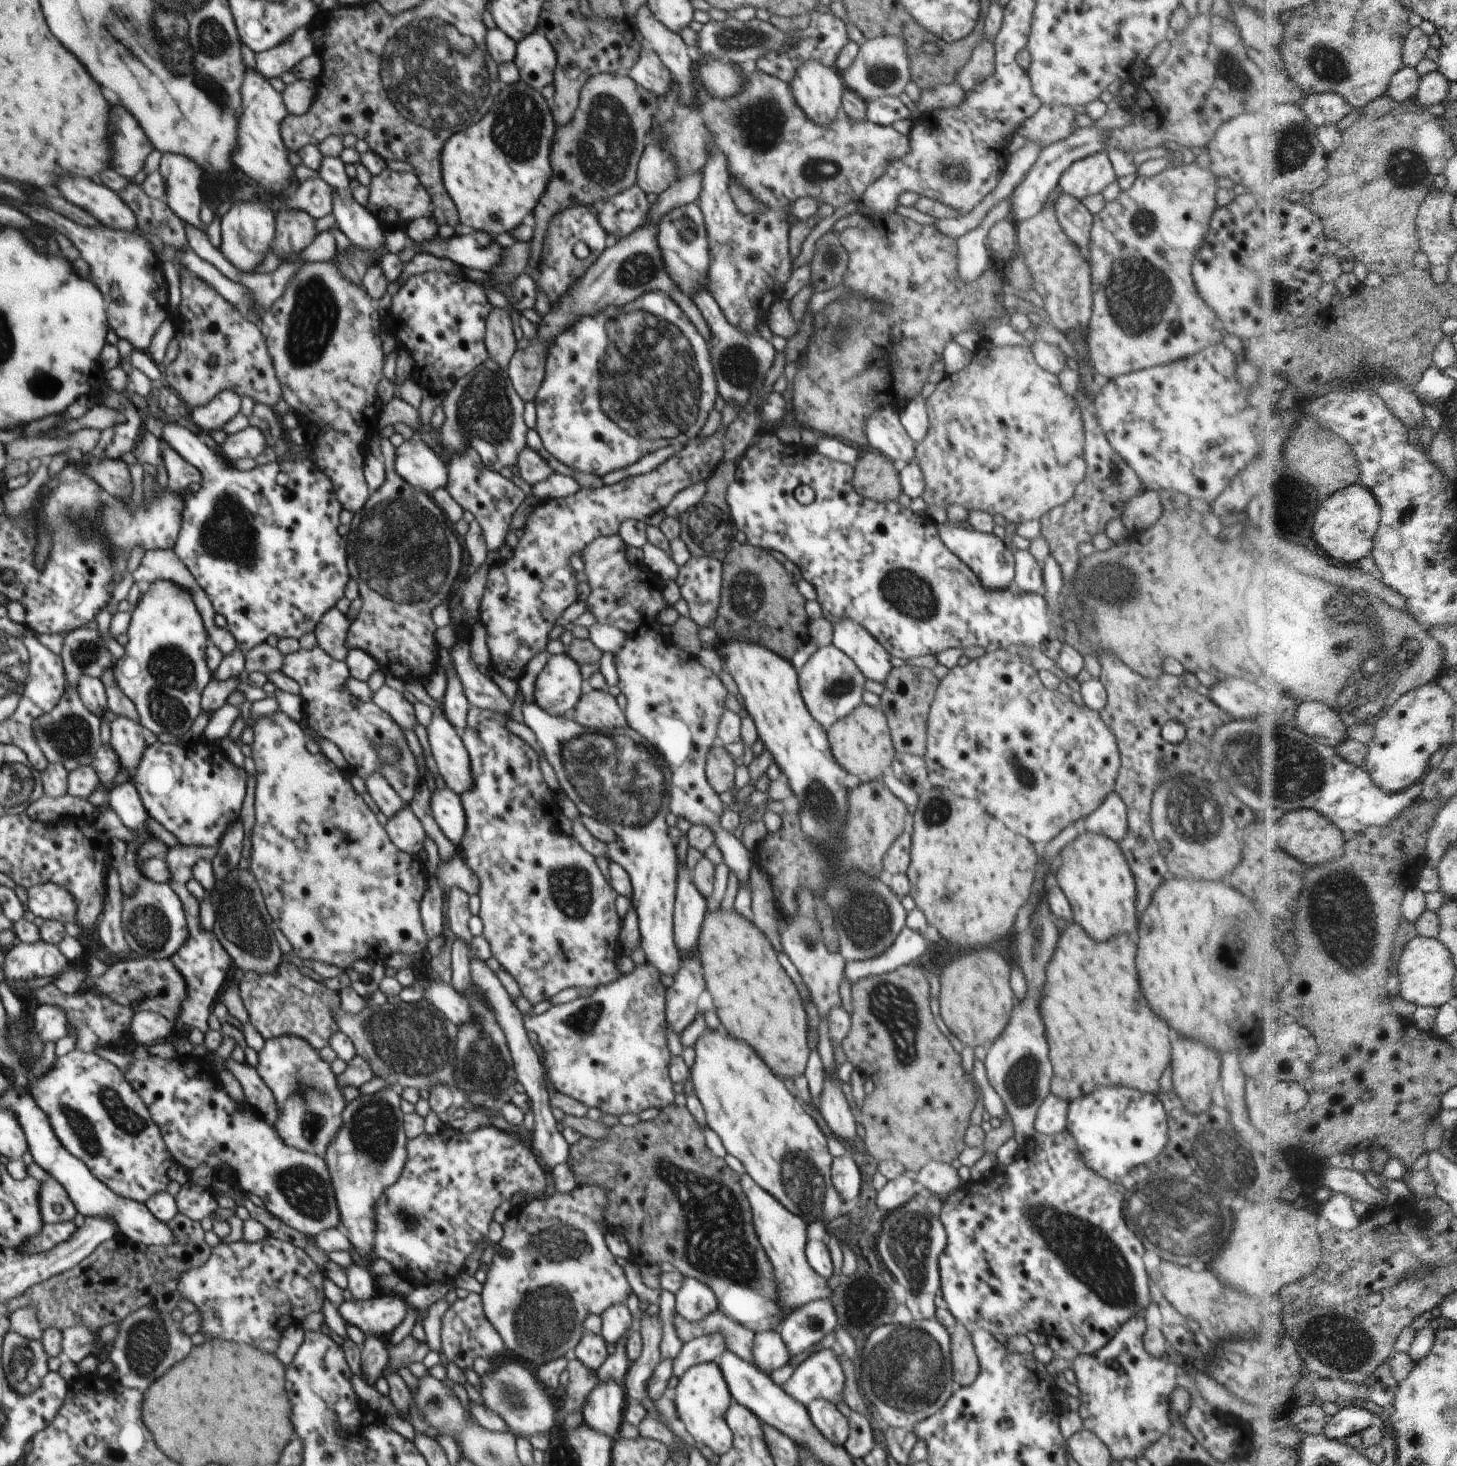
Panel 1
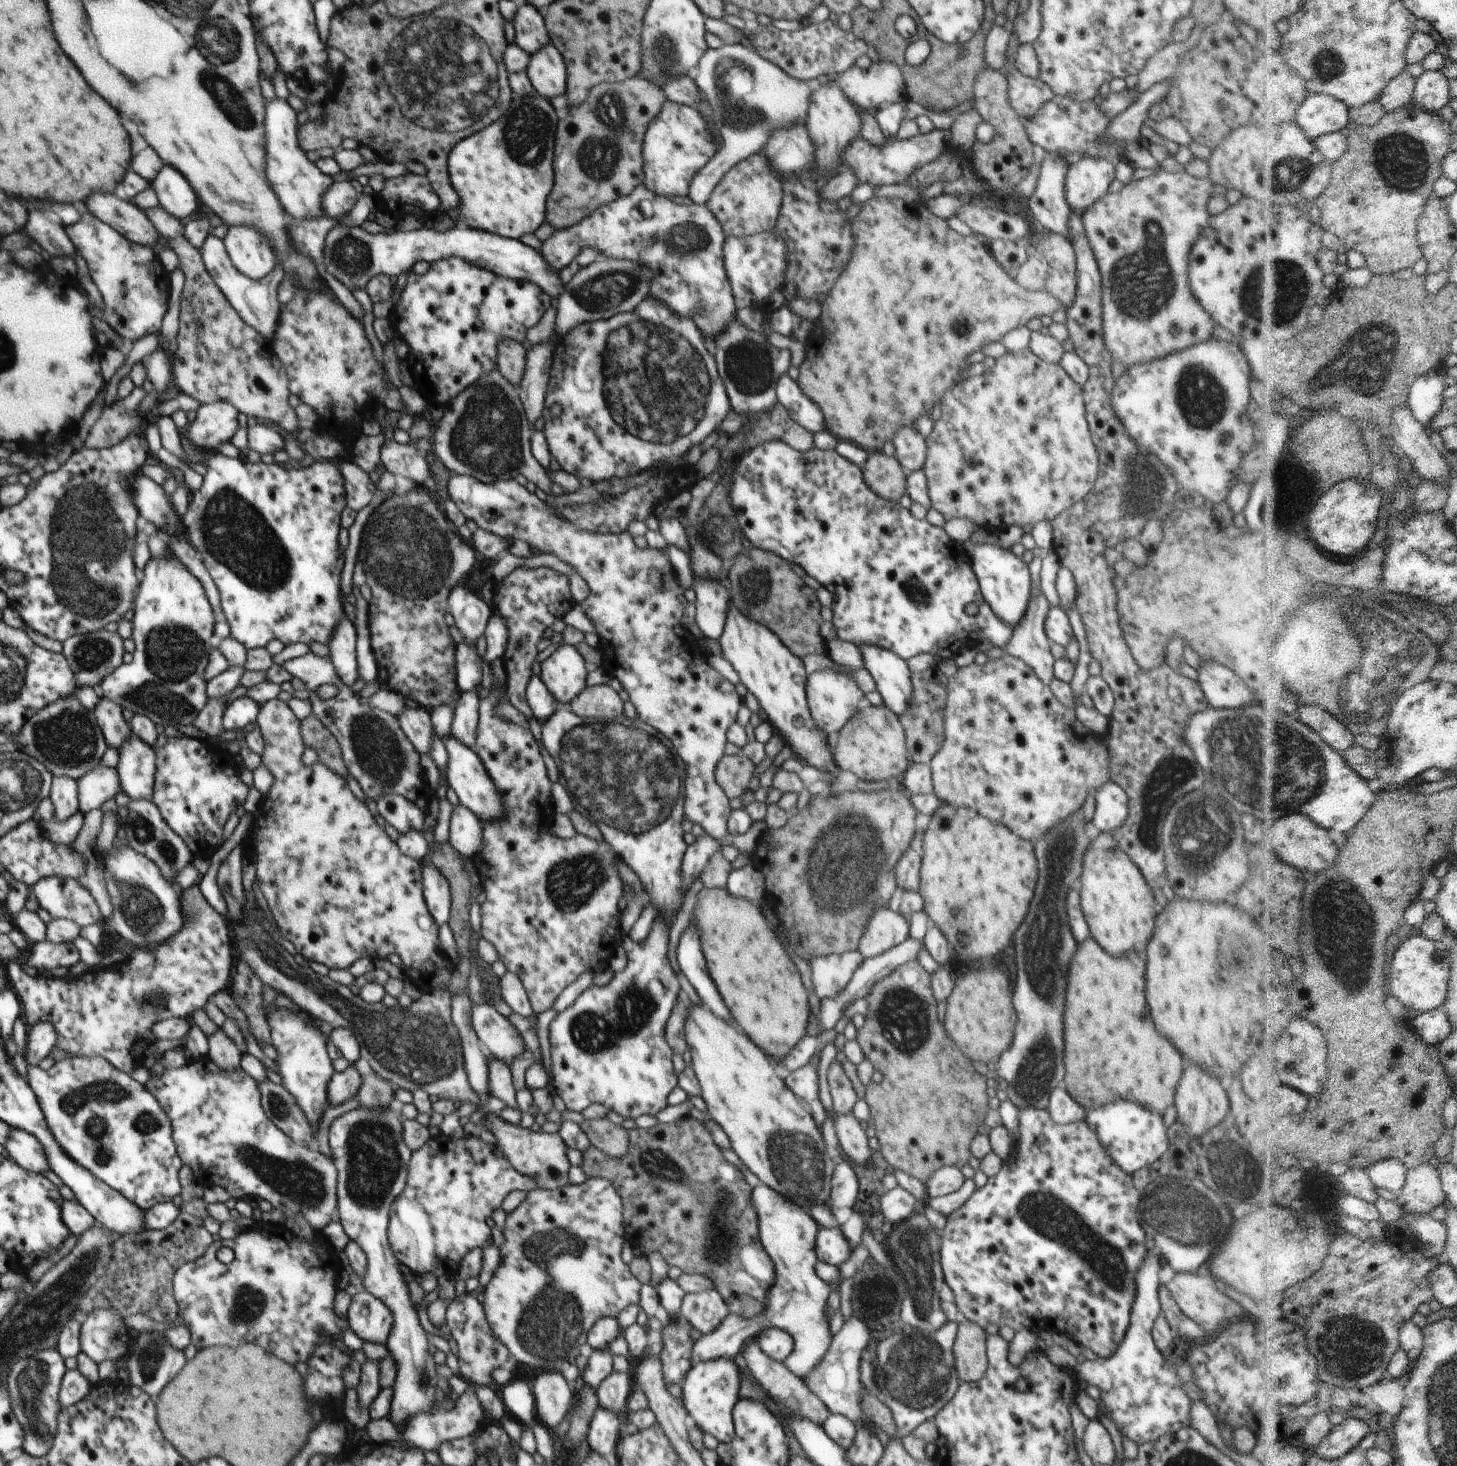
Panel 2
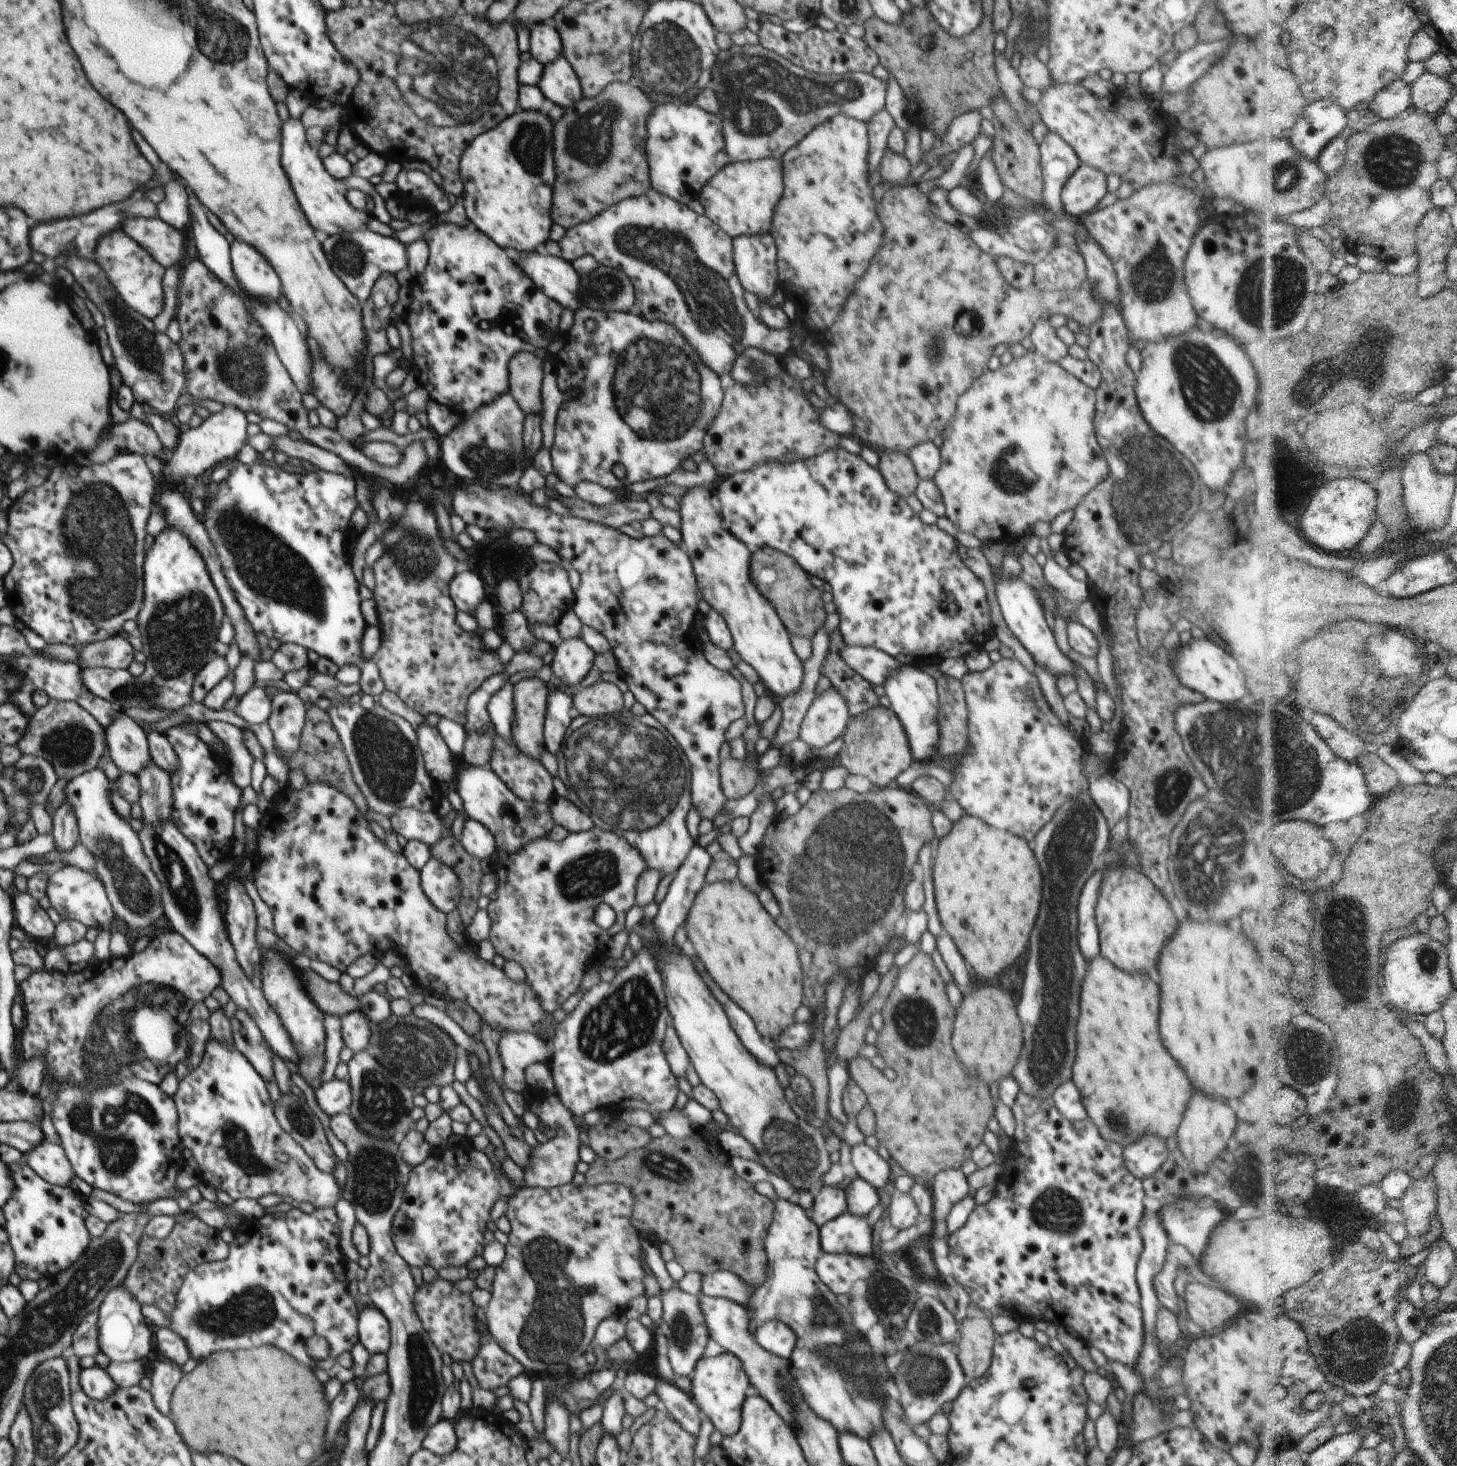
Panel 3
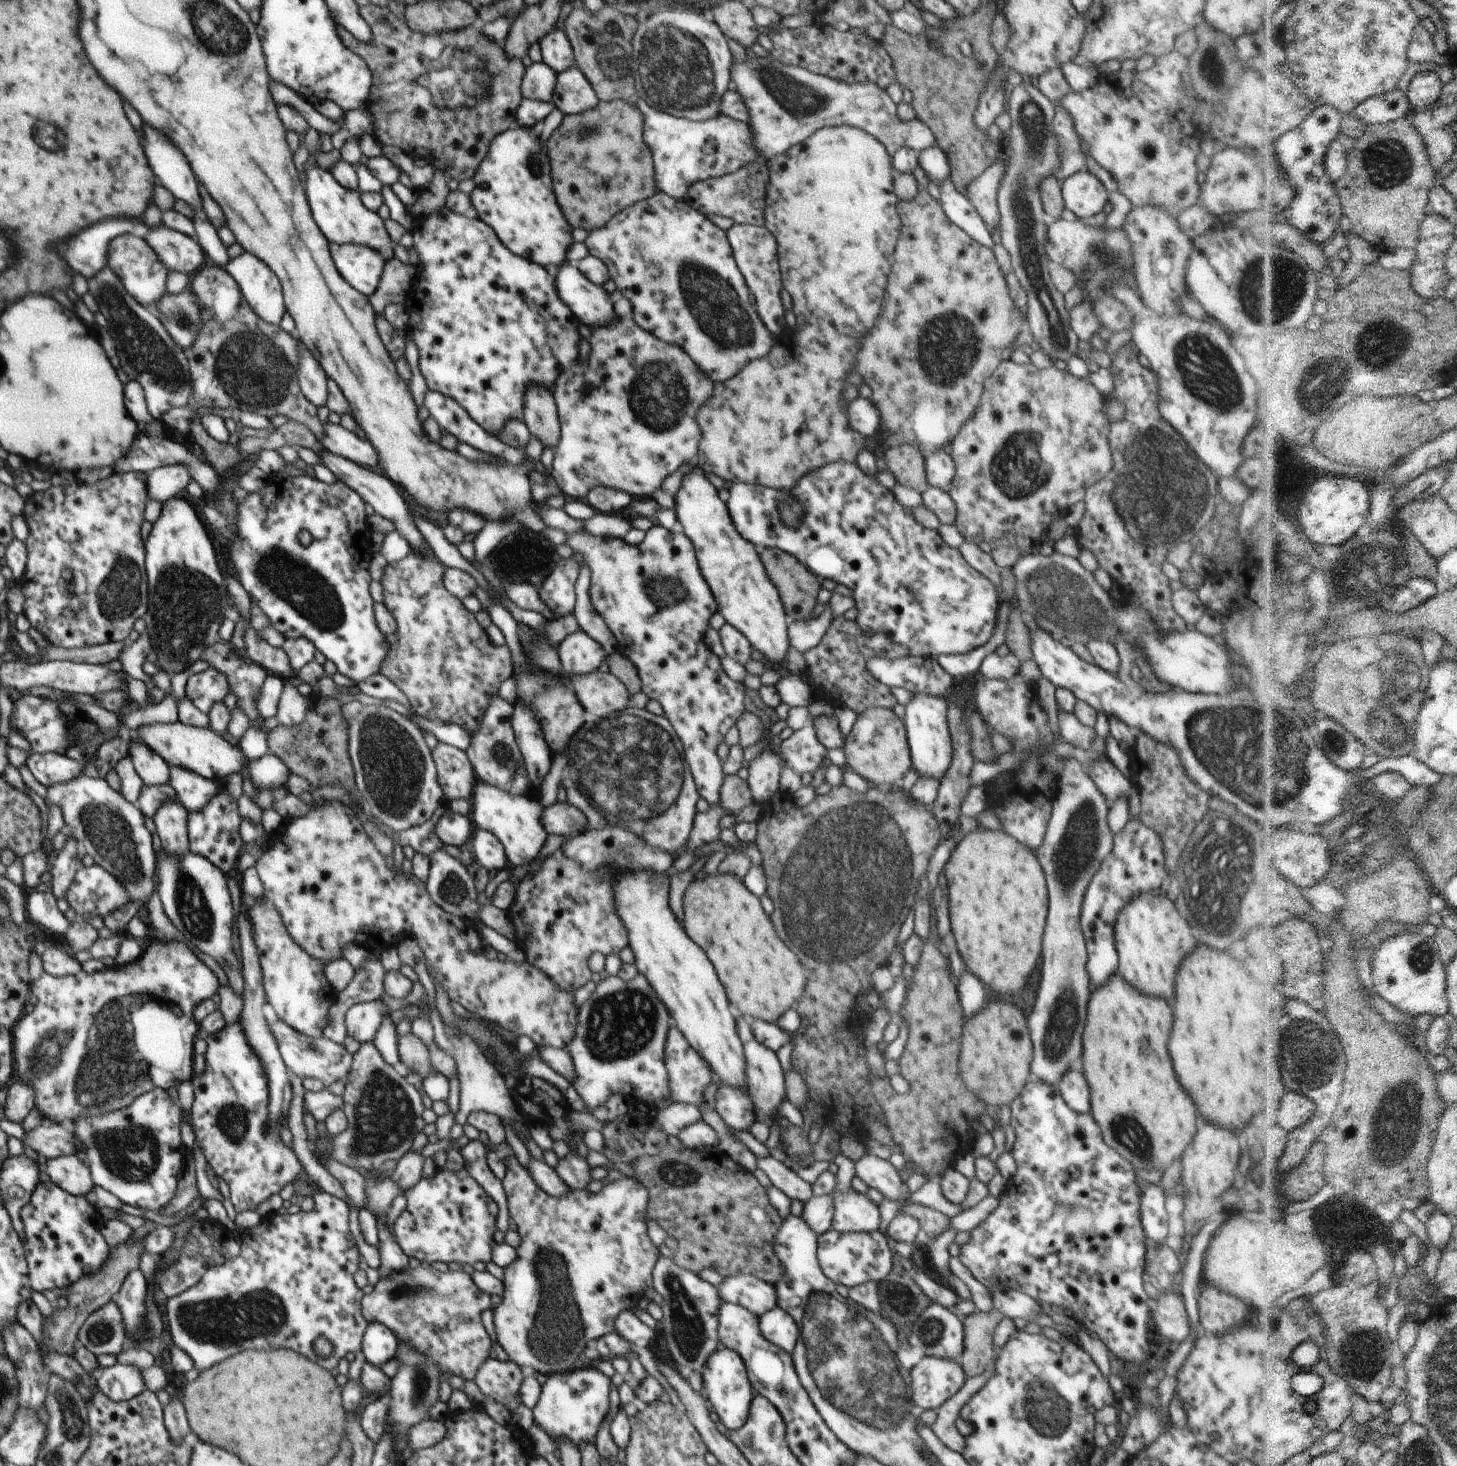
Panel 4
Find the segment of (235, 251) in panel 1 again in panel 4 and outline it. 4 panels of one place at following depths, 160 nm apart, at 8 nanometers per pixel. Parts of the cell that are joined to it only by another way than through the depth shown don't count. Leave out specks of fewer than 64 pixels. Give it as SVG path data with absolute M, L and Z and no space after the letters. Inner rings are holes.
M243 252L240 256L230 260L226 270L234 277L238 283L239 291L252 307L252 310L266 322L278 326L282 316L286 314L284 300L282 300L281 282L276 278L274 272L264 264L257 256L248 252Z

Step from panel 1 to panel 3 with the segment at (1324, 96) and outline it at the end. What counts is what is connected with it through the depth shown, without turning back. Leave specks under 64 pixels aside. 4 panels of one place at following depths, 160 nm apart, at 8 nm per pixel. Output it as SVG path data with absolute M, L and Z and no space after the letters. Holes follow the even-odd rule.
M1333 100L1311 103L1293 130L1291 140L1300 154L1319 162L1325 148L1349 126L1349 113Z

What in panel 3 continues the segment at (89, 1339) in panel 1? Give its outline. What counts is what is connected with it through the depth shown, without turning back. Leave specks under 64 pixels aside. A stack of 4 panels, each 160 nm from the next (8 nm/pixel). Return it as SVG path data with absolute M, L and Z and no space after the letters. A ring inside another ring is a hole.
M126 1285L113 1288L97 1310L99 1347L112 1362L134 1362L144 1360L152 1350L151 1323L142 1315L142 1305Z

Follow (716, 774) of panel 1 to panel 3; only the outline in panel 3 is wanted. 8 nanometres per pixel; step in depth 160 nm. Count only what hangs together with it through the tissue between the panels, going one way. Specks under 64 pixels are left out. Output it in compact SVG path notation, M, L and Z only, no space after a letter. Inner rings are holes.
M748 753L742 759L722 760L719 768L719 777L724 796L727 799L741 799L750 794L759 779L760 767L758 754Z

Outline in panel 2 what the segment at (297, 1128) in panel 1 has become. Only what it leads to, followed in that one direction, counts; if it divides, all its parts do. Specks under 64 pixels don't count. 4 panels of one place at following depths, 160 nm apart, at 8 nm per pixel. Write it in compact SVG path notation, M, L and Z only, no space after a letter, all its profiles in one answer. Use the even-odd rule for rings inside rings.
M270 1008L267 1020L270 1042L278 1054L274 1062L282 1079L282 1086L290 1092L296 1106L302 1110L306 1122L316 1130L325 1110L331 1106L327 1090L335 1070L326 1048L329 1036L322 1034L306 1014L296 1014L292 1010Z

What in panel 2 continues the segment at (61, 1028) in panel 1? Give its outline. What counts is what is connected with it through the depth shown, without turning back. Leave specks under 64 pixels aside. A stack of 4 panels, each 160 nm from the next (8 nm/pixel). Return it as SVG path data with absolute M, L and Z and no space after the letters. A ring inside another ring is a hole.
M36 1022L27 1029L25 1060L32 1066L38 1066L57 1046L58 1034L50 1022Z

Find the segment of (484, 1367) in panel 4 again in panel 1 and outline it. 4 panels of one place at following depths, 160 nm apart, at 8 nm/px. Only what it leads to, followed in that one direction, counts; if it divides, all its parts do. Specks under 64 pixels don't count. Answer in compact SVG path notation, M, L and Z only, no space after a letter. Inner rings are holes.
M470 1293L466 1298L457 1299L448 1307L441 1322L441 1352L445 1354L448 1362L453 1362L463 1371L466 1368L473 1369L476 1358L482 1357L494 1361L506 1349L502 1337L487 1319L481 1295L478 1293Z

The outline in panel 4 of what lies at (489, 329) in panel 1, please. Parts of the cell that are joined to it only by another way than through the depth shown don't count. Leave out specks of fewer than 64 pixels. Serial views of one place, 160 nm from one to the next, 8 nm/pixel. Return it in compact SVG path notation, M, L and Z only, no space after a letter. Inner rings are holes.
M531 385L527 389L523 420L532 437L536 437L544 447L556 448L561 437L561 426L555 398L550 390L539 385Z

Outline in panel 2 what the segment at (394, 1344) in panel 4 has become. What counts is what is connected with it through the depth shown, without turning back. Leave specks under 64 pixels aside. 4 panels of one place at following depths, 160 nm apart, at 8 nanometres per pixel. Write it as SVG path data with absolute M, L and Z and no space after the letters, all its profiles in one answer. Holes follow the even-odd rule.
M364 1290L352 1296L347 1322L363 1342L378 1344L383 1350L394 1326L394 1314L382 1300Z

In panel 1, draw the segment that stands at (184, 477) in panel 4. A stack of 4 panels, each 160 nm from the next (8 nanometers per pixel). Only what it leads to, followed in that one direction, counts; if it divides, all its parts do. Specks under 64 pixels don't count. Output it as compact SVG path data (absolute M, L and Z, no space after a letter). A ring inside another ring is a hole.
M234 391L219 392L208 404L189 410L200 432L222 431L226 422L240 412L241 396Z

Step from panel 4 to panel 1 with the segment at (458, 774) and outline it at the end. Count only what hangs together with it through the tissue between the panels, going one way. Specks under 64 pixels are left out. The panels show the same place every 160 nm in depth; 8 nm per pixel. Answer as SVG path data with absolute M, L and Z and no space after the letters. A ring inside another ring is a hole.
M385 684L373 693L371 702L387 712L402 730L415 730L418 721L414 715L413 704L401 692Z

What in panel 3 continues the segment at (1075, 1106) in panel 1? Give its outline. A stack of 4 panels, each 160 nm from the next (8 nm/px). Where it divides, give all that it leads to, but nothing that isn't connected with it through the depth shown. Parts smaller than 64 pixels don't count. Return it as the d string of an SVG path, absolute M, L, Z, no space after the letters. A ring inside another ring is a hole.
M1154 1135L1143 1136L1138 1142L1123 1147L1126 1168L1141 1181L1150 1180L1168 1155L1166 1142Z

